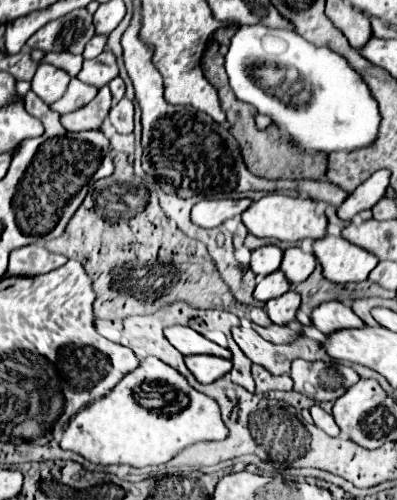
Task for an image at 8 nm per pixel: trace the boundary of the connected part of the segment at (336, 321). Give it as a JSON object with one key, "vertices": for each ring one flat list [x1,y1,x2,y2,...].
{"vertices":[[324,302,312,312,312,324,324,334,332,334,344,328,362,328,364,322,354,310,342,302]]}

